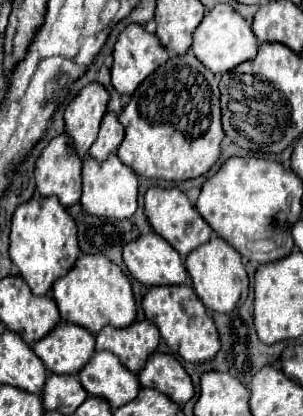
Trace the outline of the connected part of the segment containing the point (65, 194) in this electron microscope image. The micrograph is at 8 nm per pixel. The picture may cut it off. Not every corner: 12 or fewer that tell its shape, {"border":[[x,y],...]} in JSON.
{"border":[[56,136],[34,168],[36,190],[70,208],[82,194],[82,160]]}

